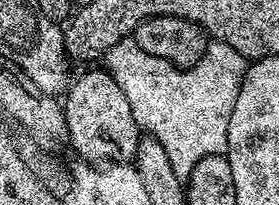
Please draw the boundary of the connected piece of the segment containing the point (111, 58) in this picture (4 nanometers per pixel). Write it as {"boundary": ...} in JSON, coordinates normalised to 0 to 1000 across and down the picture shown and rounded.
{"boundary":[[[448,190],[409,210],[366,283],[369,332],[437,424],[437,463],[452,463],[452,502],[466,502],[466,541],[487,605],[527,663],[548,668],[595,737],[599,771],[624,824],[624,849],[667,873],[681,834],[695,834],[695,795],[738,756],[803,756],[817,737],[817,644],[824,639],[824,561],[839,546],[839,483],[853,483],[853,444],[867,424],[875,351],[892,302],[839,229],[803,200],[763,195],[717,293],[670,332],[616,317],[595,288],[566,288],[552,268],[523,268],[509,229],[480,190]]]}

